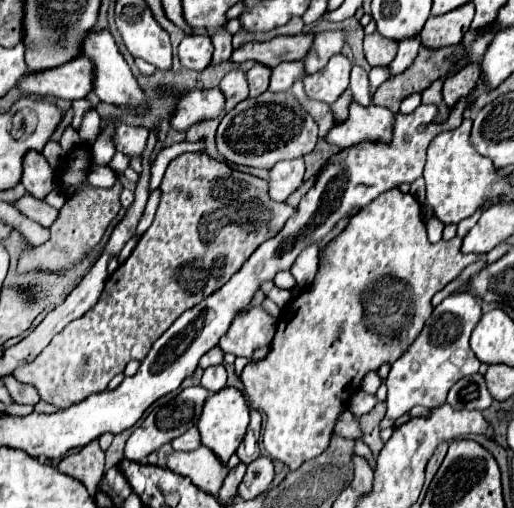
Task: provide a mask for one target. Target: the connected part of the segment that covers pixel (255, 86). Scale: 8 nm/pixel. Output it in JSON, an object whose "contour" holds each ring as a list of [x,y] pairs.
{"contour":[[[255,64],[249,72],[247,72],[247,82],[249,82],[249,94],[255,98],[257,94],[263,94],[269,86],[269,68]]]}

